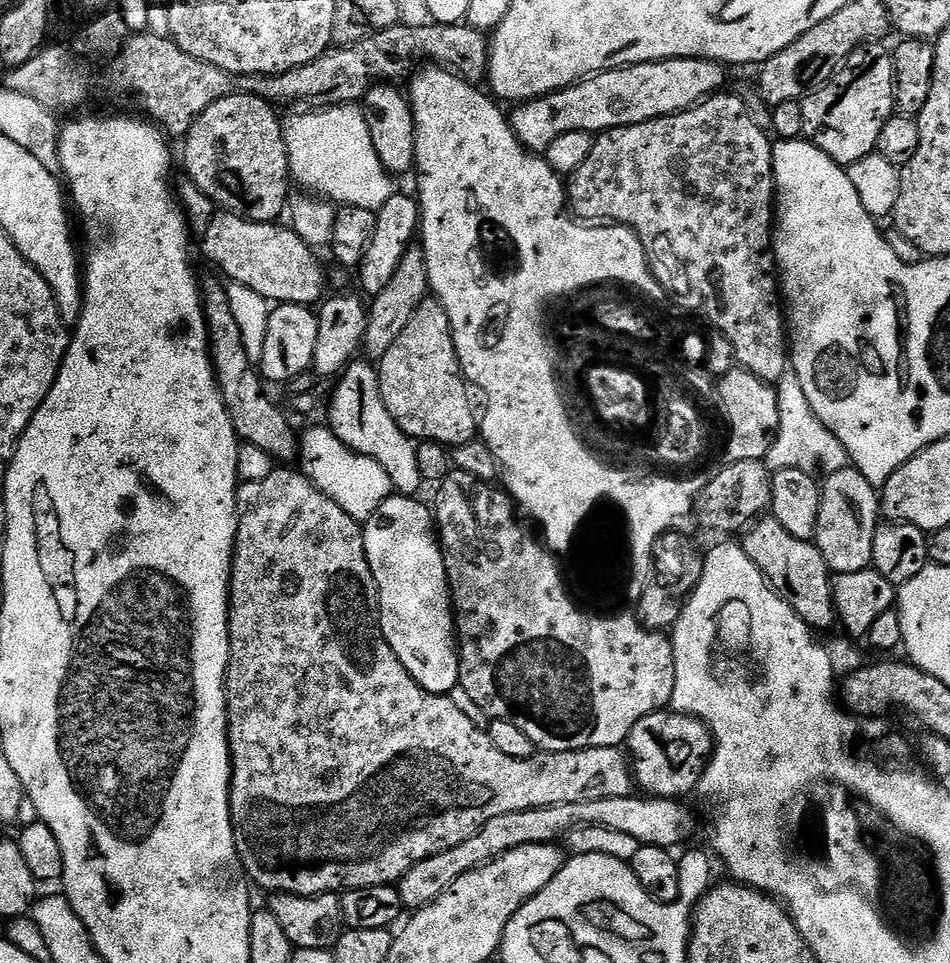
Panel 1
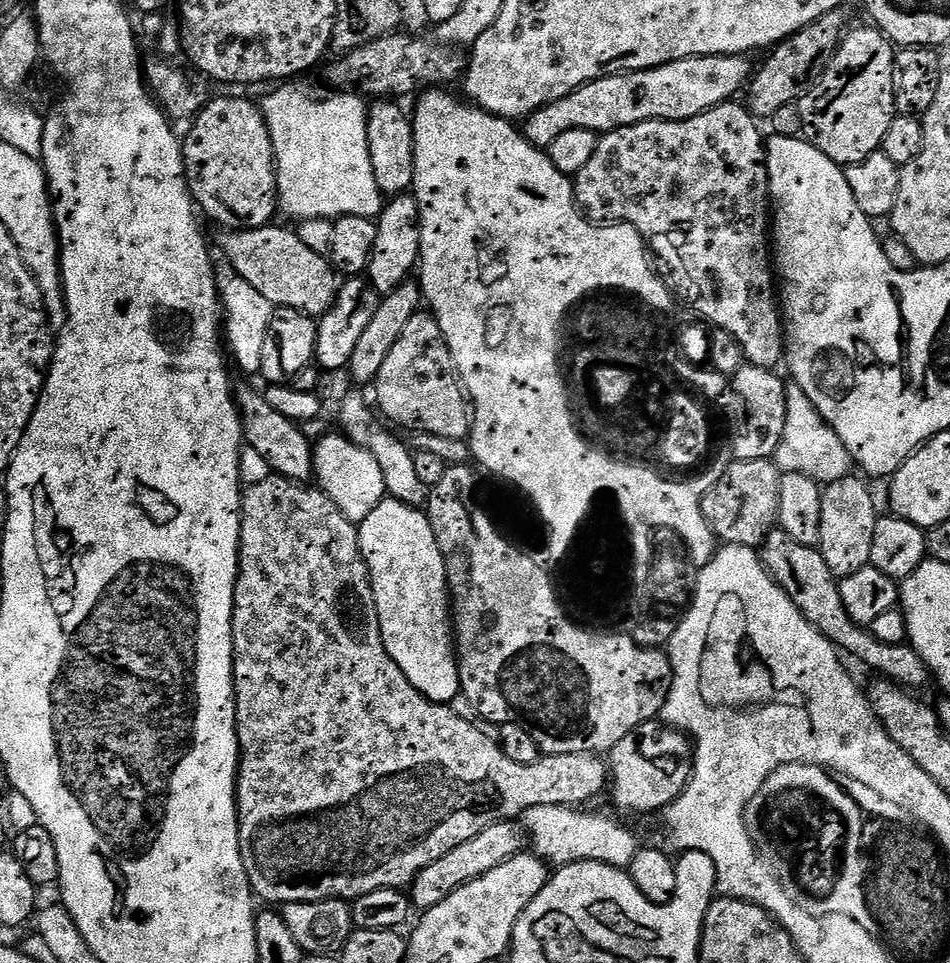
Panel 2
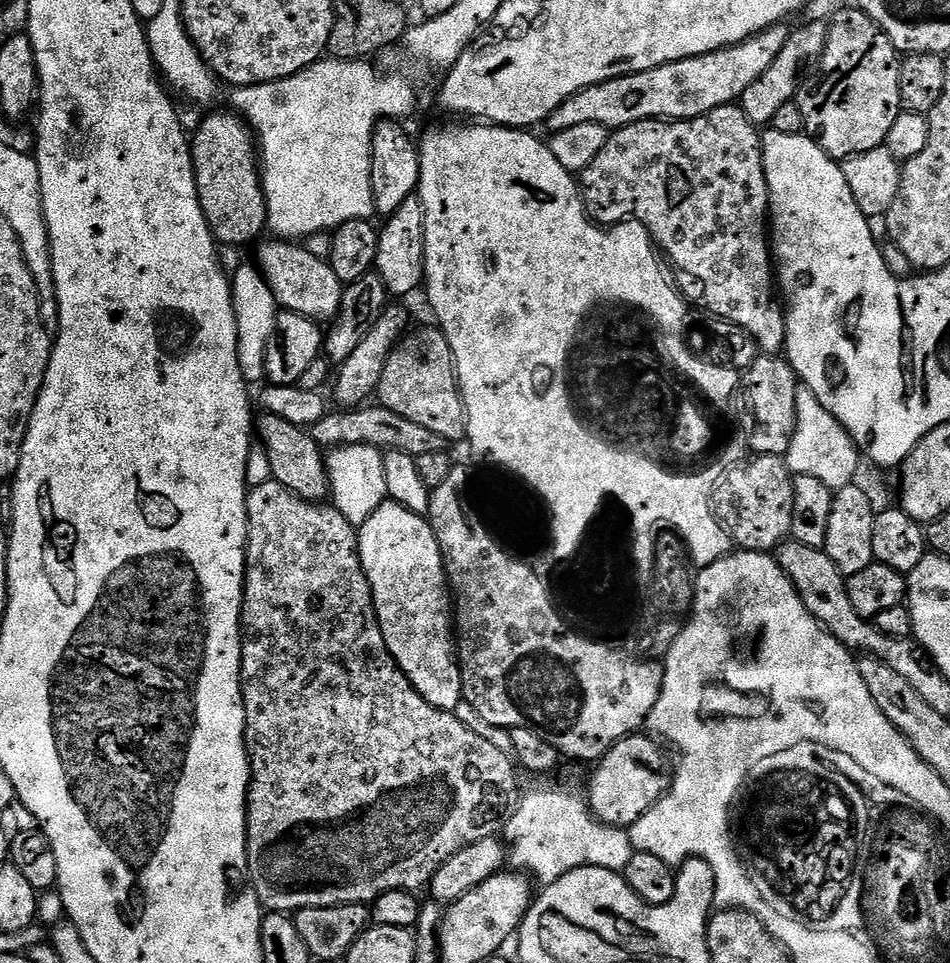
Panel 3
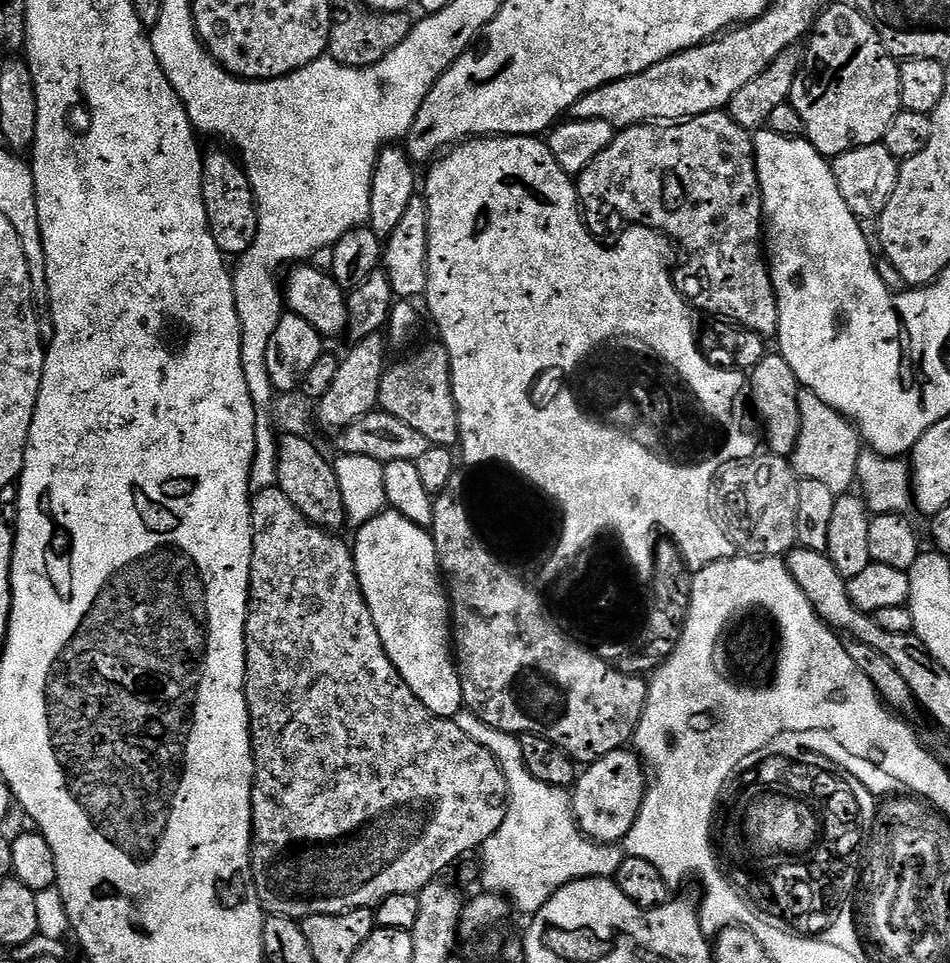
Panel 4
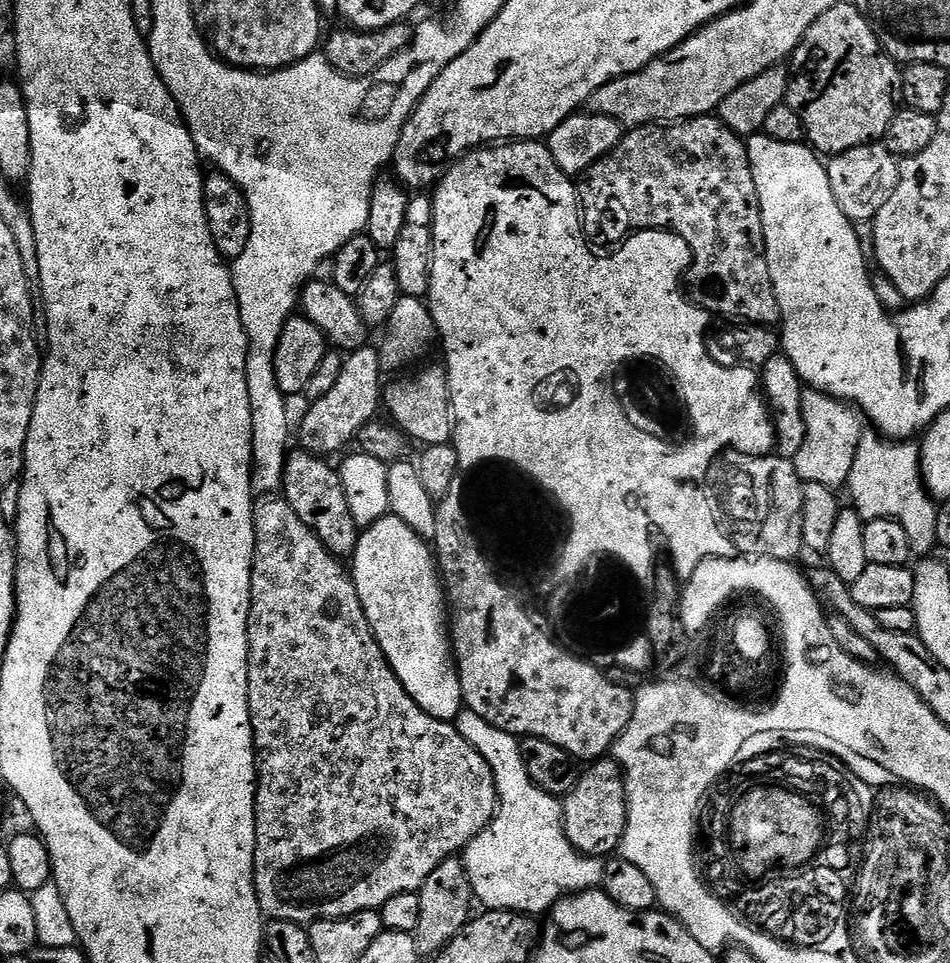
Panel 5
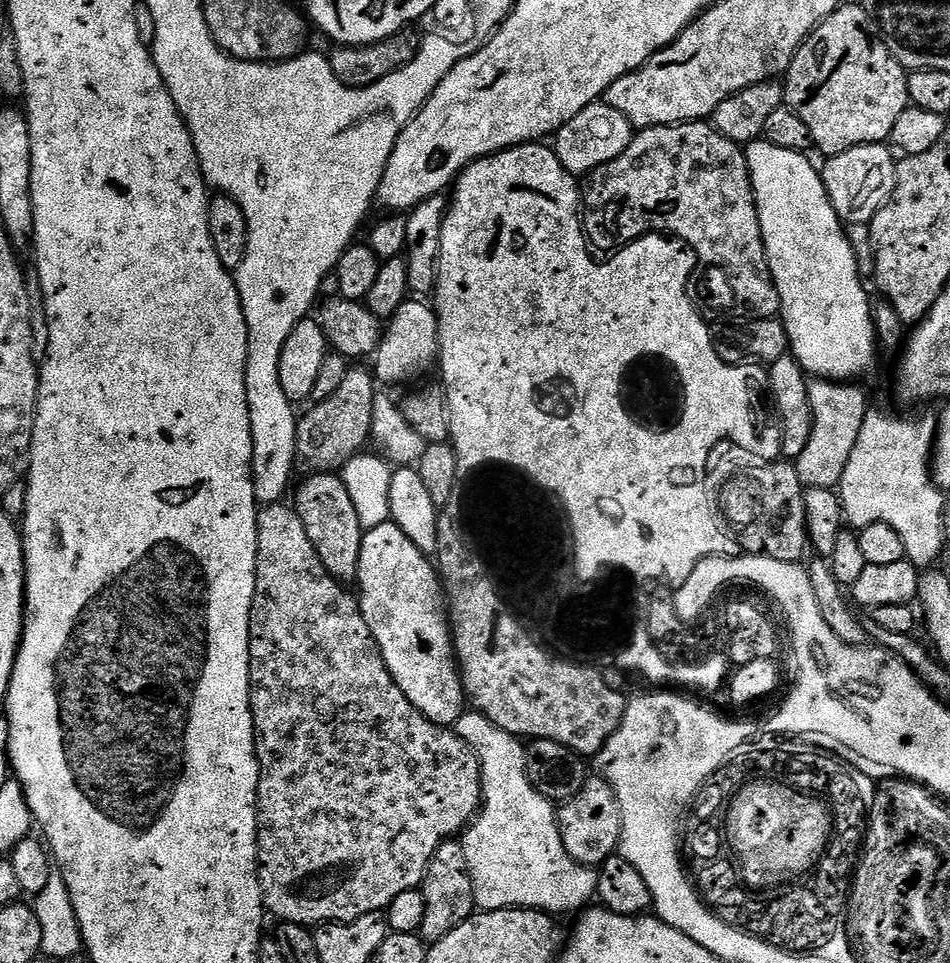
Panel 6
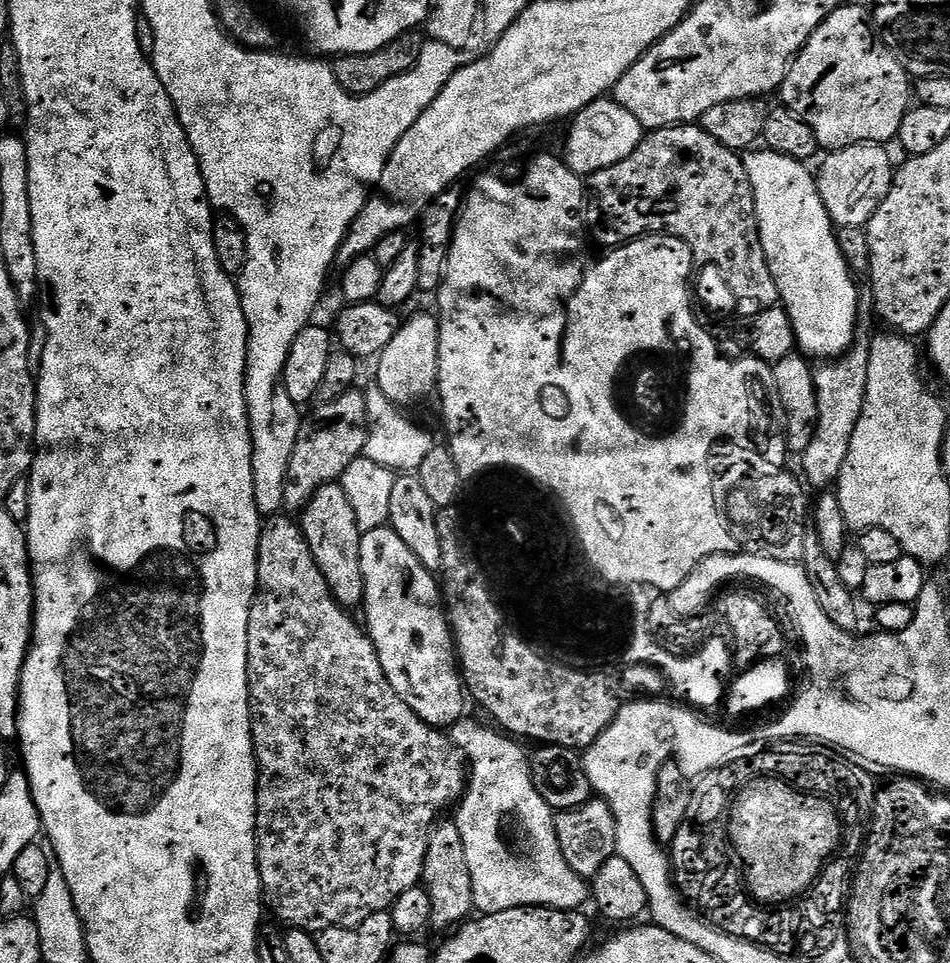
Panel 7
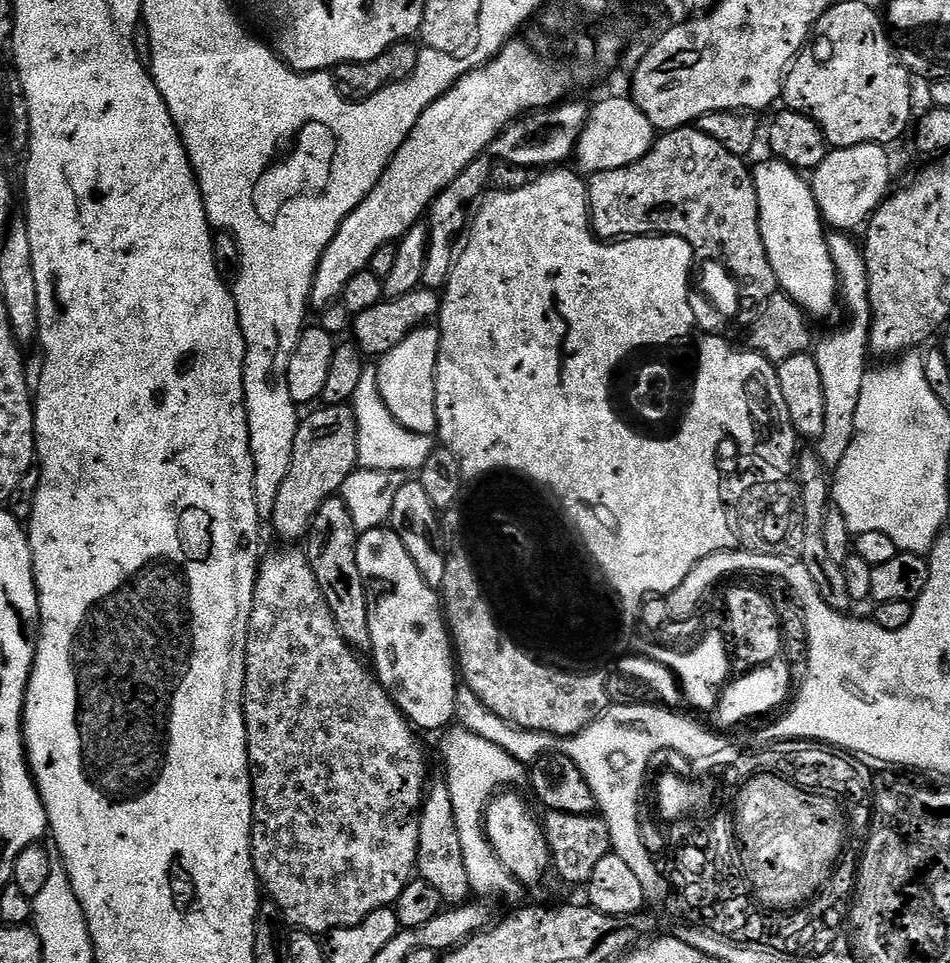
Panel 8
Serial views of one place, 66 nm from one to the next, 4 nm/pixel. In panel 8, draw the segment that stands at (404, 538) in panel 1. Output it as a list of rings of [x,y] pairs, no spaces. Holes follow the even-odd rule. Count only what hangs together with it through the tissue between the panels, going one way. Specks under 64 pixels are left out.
[[[383,526],[361,532],[359,538],[356,547],[358,570],[362,570],[370,597],[370,656],[376,659],[376,679],[384,685],[413,728],[421,733],[439,733],[458,716],[458,661],[441,597],[437,589],[428,585],[422,574],[418,574],[414,558],[406,554],[406,546],[402,546],[402,538],[398,538],[396,532]]]

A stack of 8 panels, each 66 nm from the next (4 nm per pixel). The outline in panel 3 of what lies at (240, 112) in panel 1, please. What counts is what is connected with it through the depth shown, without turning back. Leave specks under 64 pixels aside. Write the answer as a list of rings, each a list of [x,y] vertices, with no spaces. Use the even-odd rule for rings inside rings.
[[[227,111],[206,117],[196,136],[194,132],[191,137],[198,198],[208,228],[221,245],[255,245],[265,235],[268,226],[268,207],[264,185],[260,182],[258,144],[251,127],[235,111]]]

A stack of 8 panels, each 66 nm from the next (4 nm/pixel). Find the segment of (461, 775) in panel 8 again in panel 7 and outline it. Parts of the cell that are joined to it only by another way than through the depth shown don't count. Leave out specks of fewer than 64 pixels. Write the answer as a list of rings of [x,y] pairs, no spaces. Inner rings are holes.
[[[461,718],[451,725],[450,735],[457,750],[464,753],[469,771],[468,787],[458,801],[454,819],[466,849],[466,866],[470,866],[470,882],[474,882],[475,911],[489,916],[515,908],[557,908],[567,912],[583,909],[583,904],[587,905],[590,900],[589,881],[570,870],[570,862],[566,862],[562,846],[558,846],[554,810],[546,802],[546,798],[538,794],[534,786],[534,778],[528,765],[530,756],[527,751],[524,753],[525,745],[495,727],[487,728],[476,720],[468,719]],[[507,816],[516,819],[516,824],[524,835],[524,852],[512,852],[507,838],[504,837],[504,819]]]

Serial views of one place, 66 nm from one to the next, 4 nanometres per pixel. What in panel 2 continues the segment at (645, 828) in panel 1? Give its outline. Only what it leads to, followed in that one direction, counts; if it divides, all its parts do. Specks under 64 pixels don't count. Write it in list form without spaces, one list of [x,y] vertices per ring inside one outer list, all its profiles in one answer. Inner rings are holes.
[[[503,820],[497,824],[486,826],[482,834],[474,834],[470,842],[462,842],[450,854],[438,858],[438,862],[430,862],[422,874],[418,874],[410,885],[410,904],[413,909],[427,910],[438,906],[438,902],[450,898],[458,886],[471,880],[477,880],[482,874],[494,870],[494,866],[502,866],[510,858],[514,858],[526,848],[526,828],[523,823],[516,820]]]

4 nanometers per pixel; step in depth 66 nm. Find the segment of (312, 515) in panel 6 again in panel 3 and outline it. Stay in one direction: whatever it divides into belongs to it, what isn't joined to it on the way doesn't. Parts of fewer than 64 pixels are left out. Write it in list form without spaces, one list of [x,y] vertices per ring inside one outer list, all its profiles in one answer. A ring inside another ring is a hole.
[[[269,414],[261,416],[261,420],[260,417],[258,420],[258,440],[266,458],[270,458],[272,479],[286,486],[286,490],[290,490],[298,498],[309,502],[327,501],[330,496],[328,461],[318,442],[314,442],[311,431],[280,417]]]

